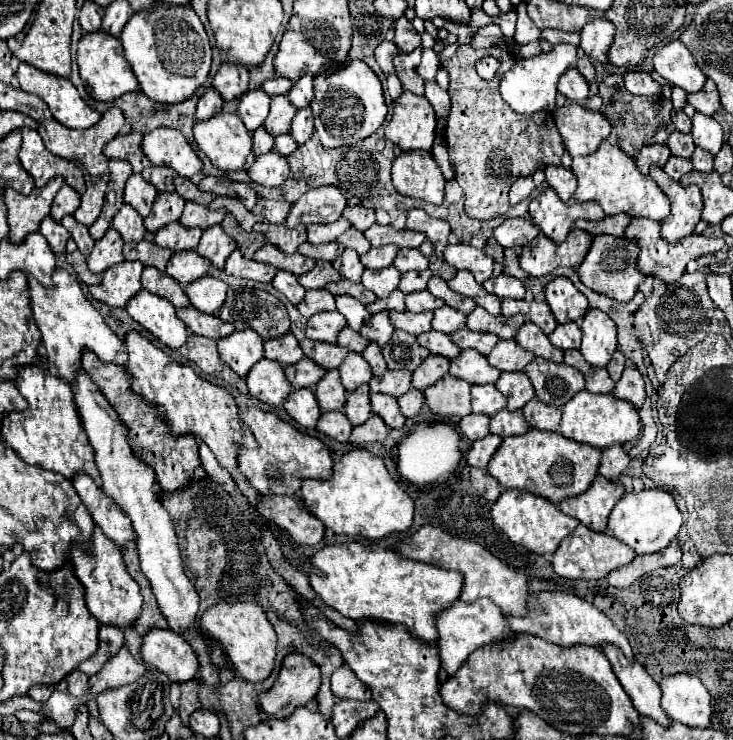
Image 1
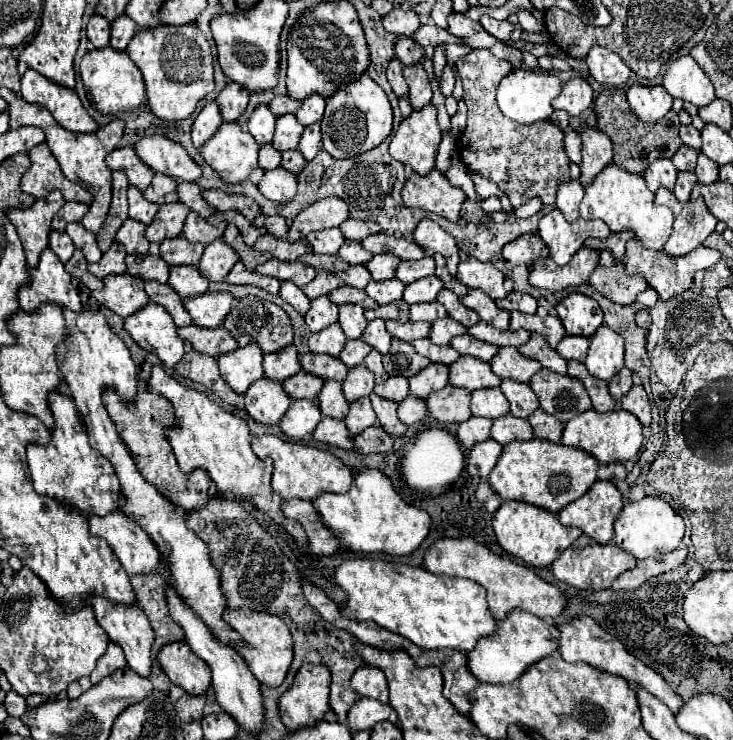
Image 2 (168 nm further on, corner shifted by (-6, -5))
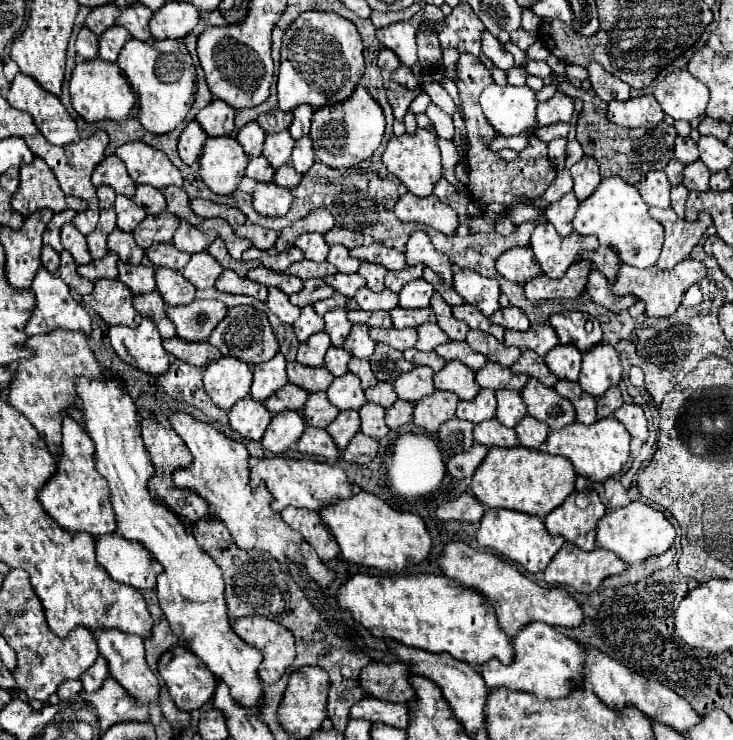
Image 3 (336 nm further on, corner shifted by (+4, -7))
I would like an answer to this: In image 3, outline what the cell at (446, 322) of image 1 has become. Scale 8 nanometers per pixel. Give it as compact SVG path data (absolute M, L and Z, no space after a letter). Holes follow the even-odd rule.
M425 323L417 327L417 333L419 333L419 341L415 347L419 351L433 351L437 345L449 341L449 337L445 337L445 333L439 329L437 323Z

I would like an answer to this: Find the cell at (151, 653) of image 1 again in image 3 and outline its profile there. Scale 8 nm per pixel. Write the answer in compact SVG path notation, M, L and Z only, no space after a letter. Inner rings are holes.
M181 645L169 649L169 653L161 655L159 675L163 677L163 681L169 689L169 695L173 697L175 705L181 711L195 711L195 709L203 707L207 701L213 699L215 689L217 689L217 679L213 677L213 673L209 673L209 669L205 669L205 665L201 665L201 659L197 655L193 655L189 649L185 649Z

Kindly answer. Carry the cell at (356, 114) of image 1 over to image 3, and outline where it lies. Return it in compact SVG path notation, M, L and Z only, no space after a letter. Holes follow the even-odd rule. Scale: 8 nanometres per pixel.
M357 87L353 97L349 97L349 101L343 101L341 105L333 105L329 109L317 109L315 115L313 109L309 109L309 105L301 105L301 109L295 109L289 133L293 139L301 139L303 135L309 133L309 137L313 139L315 159L333 169L345 171L357 165L359 161L369 159L375 153L385 133L385 115L383 109L373 101L373 97L363 87Z

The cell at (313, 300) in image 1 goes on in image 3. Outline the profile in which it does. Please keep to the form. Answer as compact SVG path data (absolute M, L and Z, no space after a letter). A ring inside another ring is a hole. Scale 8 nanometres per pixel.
M307 305L301 309L301 317L293 323L293 331L295 331L295 337L299 339L299 343L303 343L313 333L323 331L323 317L319 317L315 313L315 309L311 305Z

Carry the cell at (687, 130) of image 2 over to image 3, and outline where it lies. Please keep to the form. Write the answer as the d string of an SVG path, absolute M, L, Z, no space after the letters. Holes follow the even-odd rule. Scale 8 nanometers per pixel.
M677 137L675 139L675 157L683 165L689 165L689 163L697 161L699 159L699 151L697 151L695 141L691 137Z

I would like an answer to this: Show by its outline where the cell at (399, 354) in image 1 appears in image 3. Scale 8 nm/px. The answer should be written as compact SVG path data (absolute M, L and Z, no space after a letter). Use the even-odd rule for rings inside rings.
M375 345L375 353L369 357L371 369L377 377L377 381L393 383L401 373L411 371L415 365L403 359L403 353L397 349L389 349L389 345Z

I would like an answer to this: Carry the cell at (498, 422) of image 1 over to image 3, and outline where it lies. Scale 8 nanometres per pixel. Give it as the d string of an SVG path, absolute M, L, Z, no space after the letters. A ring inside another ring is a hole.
M497 419L477 423L473 429L473 439L487 447L517 447L519 445L515 429L503 427Z

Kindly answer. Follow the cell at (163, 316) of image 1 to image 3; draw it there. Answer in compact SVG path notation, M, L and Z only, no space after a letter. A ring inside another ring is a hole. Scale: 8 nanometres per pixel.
M143 319L139 327L111 327L109 341L115 353L129 365L149 375L163 375L169 365L169 353L161 345L157 325Z

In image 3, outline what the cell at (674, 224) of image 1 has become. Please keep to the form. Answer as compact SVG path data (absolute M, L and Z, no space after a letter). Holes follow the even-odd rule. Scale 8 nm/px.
M651 207L649 209L651 217L657 219L663 229L665 229L665 243L661 249L661 255L657 259L657 267L667 271L673 269L679 261L687 259L691 249L699 243L699 239L705 235L707 227L713 225L713 219L703 213L697 221L685 221L679 219L673 209L659 209L659 207Z

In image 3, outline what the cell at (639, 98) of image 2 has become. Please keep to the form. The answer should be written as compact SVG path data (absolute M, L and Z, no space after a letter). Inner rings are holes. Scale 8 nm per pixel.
M643 95L629 99L627 103L609 101L607 105L607 119L611 123L623 127L641 127L643 123L659 123L663 121L665 113L661 113L661 105L653 95Z

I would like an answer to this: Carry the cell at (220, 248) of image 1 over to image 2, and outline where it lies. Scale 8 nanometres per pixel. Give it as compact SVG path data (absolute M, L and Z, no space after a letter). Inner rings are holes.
M215 239L205 247L205 253L199 261L199 271L211 281L223 281L237 261L237 251L223 239Z

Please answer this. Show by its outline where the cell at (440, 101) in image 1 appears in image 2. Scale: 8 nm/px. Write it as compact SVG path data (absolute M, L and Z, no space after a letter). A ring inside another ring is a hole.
M445 131L443 133L443 141L441 141L441 147L439 147L439 155L437 155L437 169L441 173L445 173L449 169L449 159L451 159L451 149L455 145L455 135L453 131Z

